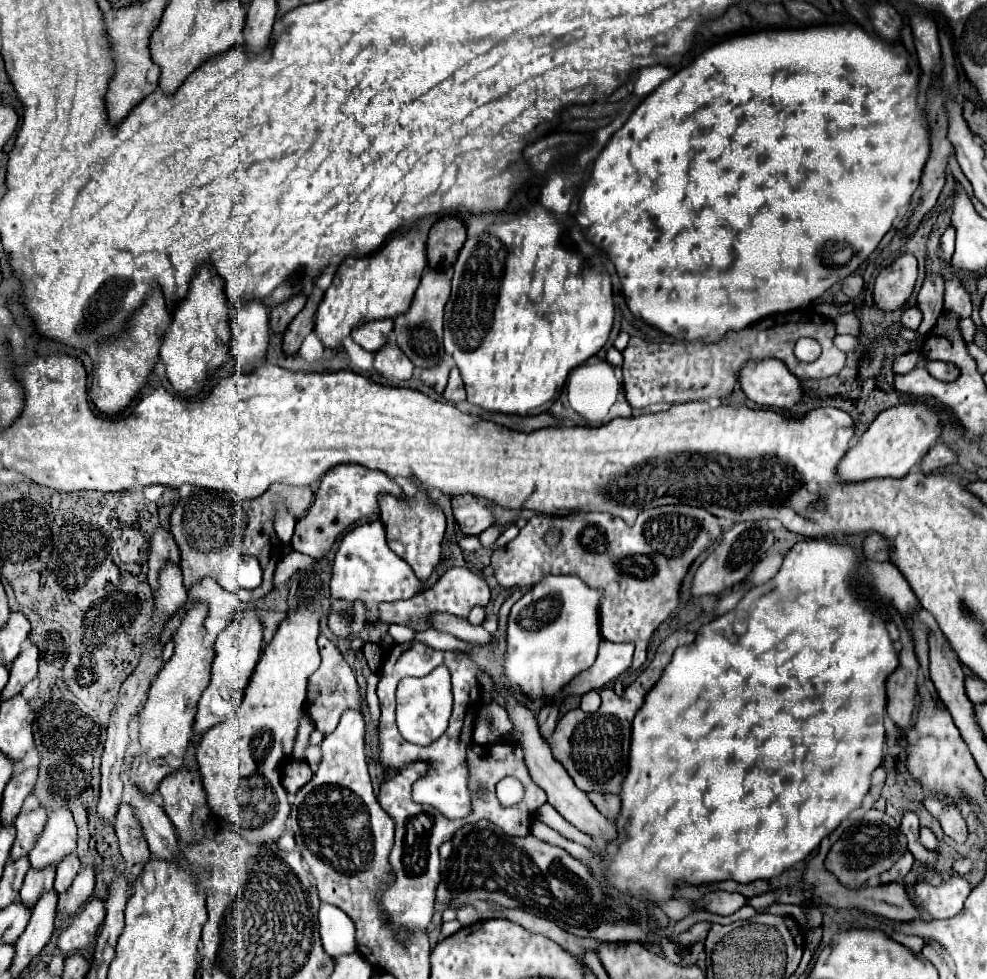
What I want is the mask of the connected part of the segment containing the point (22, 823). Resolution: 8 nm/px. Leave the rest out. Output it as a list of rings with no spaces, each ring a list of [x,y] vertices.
[[[38,807],[36,811],[30,813],[22,813],[16,817],[14,821],[16,825],[16,841],[12,845],[12,859],[18,859],[20,855],[28,855],[30,849],[34,847],[34,841],[38,839],[38,835],[42,833],[44,825],[46,825],[46,809]]]

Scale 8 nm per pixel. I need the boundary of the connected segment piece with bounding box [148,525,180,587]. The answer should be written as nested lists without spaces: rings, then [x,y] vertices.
[[[158,525],[154,529],[156,533],[152,533],[150,537],[150,571],[148,571],[148,581],[152,587],[156,587],[156,579],[158,579],[158,571],[164,565],[164,561],[180,561],[180,553],[178,553],[178,545],[170,533],[170,529],[164,529],[162,525]]]

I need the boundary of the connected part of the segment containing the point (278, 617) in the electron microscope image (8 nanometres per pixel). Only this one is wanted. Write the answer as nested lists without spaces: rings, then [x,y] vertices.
[[[260,611],[260,617],[264,621],[264,643],[270,641],[270,637],[274,635],[274,629],[278,627],[278,623],[284,619],[284,613],[272,613],[272,611]]]

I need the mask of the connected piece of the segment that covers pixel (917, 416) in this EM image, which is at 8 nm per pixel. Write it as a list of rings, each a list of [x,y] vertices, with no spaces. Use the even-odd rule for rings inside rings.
[[[902,403],[882,411],[860,441],[844,455],[838,465],[842,481],[866,481],[874,477],[904,477],[922,461],[922,457],[938,443],[942,433],[942,421],[926,403]]]

